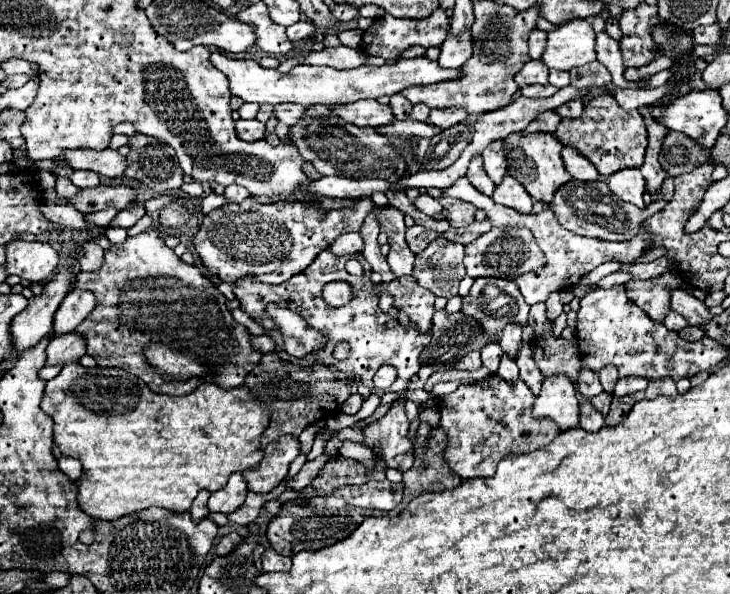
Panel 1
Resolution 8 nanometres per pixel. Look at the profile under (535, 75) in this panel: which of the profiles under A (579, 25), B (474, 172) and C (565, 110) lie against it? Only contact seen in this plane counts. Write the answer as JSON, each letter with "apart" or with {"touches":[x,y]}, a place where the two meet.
{"A":{"touches":[544,64]},"B":"apart","C":"apart"}

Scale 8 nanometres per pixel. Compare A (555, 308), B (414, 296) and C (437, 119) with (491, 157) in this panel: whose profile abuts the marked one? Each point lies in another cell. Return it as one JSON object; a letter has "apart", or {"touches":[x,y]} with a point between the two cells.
{"A":"apart","B":"apart","C":"apart"}

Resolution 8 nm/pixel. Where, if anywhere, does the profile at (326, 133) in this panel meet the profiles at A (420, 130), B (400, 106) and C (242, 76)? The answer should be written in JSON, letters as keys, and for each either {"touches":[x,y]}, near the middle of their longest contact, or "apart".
{"A":{"touches":[379,132]},"B":"apart","C":{"touches":[318,104]}}

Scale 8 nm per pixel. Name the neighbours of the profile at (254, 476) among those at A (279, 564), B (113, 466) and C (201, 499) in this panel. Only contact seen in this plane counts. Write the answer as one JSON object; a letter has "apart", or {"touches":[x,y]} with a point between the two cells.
{"A":"apart","B":{"touches":[257,465]},"C":"apart"}

